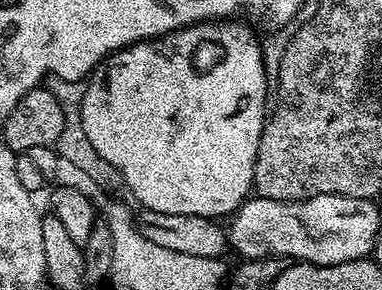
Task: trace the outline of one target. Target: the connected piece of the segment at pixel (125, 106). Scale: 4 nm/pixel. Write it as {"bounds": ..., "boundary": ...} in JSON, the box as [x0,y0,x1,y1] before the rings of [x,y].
{"bounds":[81,22,270,218],"boundary":[[[201,22],[187,24],[165,36],[158,36],[151,40],[140,40],[137,44],[129,44],[116,52],[109,52],[103,62],[92,71],[84,84],[84,97],[81,106],[81,124],[86,132],[90,144],[94,146],[106,162],[116,166],[124,175],[127,191],[136,195],[136,200],[141,209],[162,214],[186,214],[187,216],[207,216],[209,218],[231,217],[232,213],[249,199],[253,191],[252,175],[254,162],[258,154],[258,142],[264,129],[266,108],[264,103],[270,100],[270,76],[264,73],[266,57],[262,51],[261,41],[256,41],[256,36],[244,24],[236,22]]]}

